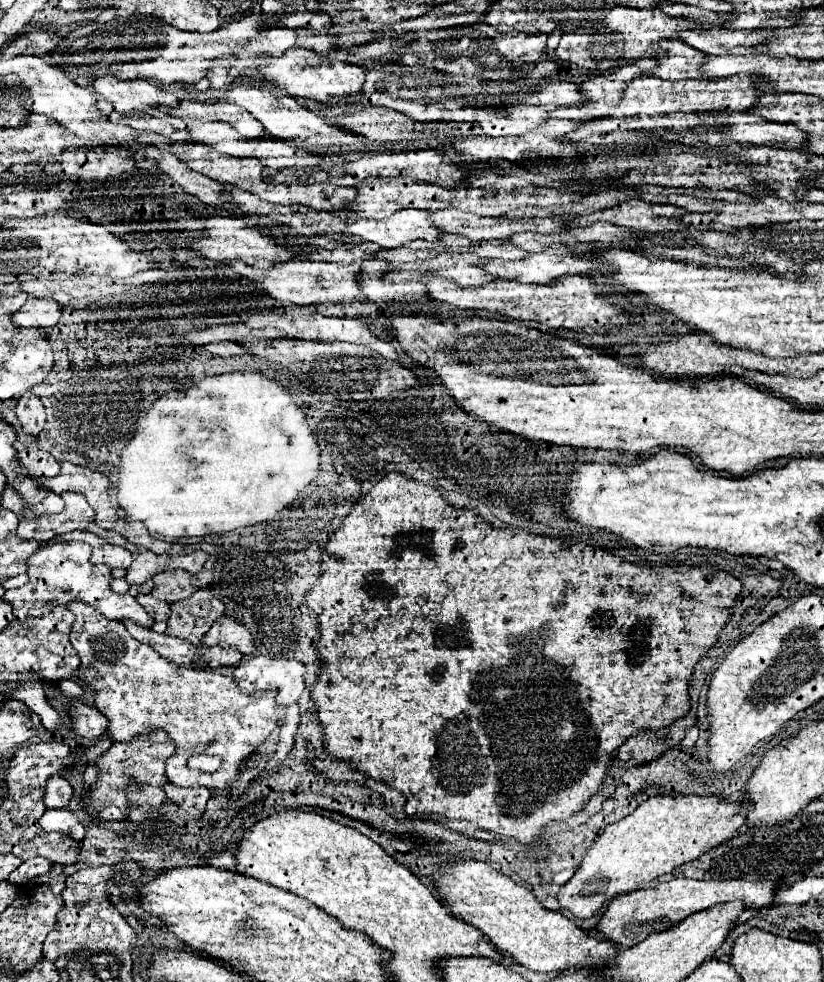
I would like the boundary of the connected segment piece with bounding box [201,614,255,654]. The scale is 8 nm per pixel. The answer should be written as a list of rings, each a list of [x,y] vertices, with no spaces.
[[[219,616],[219,620],[215,620],[215,624],[209,628],[209,632],[203,636],[201,640],[203,644],[219,644],[223,648],[237,648],[243,654],[251,654],[255,650],[255,640],[251,636],[251,632],[247,632],[247,628],[243,628],[243,624],[239,624],[239,620],[235,620],[233,616]]]

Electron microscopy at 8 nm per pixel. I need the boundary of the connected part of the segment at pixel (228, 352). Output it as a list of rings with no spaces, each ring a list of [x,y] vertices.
[[[211,342],[211,344],[205,344],[205,350],[211,352],[213,356],[241,356],[247,351],[245,348],[241,348],[239,344],[235,342]]]

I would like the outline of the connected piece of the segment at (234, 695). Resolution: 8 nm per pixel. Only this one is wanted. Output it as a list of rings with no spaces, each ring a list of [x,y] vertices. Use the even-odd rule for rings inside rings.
[[[71,604],[75,614],[71,644],[81,658],[79,678],[95,690],[95,706],[107,716],[107,734],[113,740],[131,740],[135,734],[149,730],[167,730],[177,750],[167,760],[167,778],[175,786],[203,786],[209,792],[229,792],[239,780],[241,766],[257,752],[275,728],[281,728],[277,748],[267,758],[271,772],[283,764],[293,748],[299,726],[299,706],[283,706],[275,700],[275,692],[243,694],[233,676],[213,674],[193,666],[173,666],[151,646],[129,636],[121,622],[107,620],[97,608],[87,604]],[[197,754],[219,754],[221,766],[217,772],[199,772],[187,768],[187,760]]]

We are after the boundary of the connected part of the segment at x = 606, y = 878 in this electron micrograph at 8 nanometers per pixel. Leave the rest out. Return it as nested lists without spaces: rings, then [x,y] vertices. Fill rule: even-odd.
[[[653,796],[621,822],[607,826],[607,830],[591,844],[589,852],[585,852],[585,856],[581,858],[581,864],[575,870],[573,878],[559,890],[559,906],[567,908],[577,918],[591,918],[611,898],[633,892],[635,888],[641,888],[641,884],[649,884],[663,874],[671,874],[681,864],[697,860],[703,852],[729,840],[739,832],[745,818],[747,812],[739,810],[737,802],[725,802],[715,796]]]

